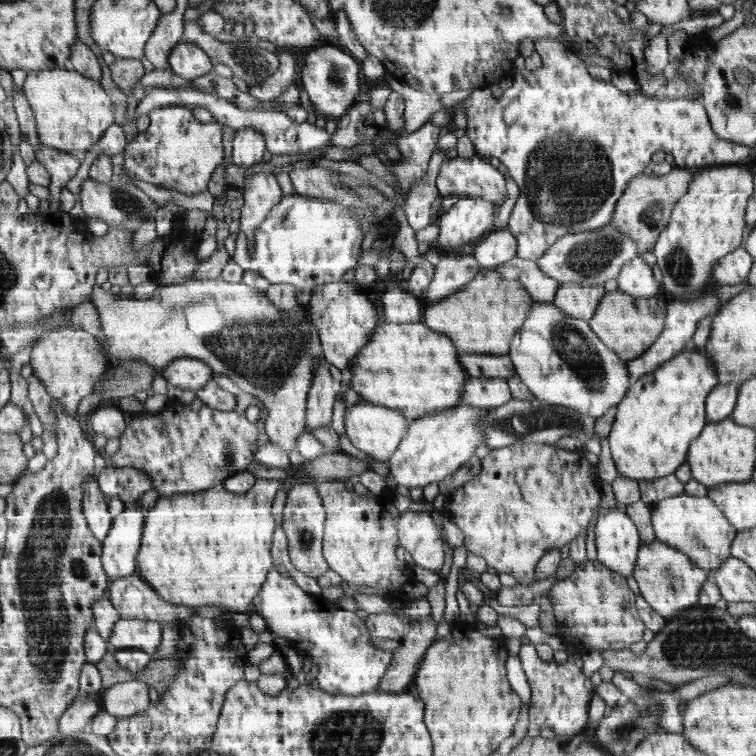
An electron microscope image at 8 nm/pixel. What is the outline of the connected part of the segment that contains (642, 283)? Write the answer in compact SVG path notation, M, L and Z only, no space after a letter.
M638 256L624 264L619 278L619 289L634 297L651 298L658 292L659 283L651 274L650 264Z

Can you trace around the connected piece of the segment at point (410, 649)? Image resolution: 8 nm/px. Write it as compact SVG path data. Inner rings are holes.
M432 620L410 622L409 634L403 640L403 646L395 650L394 660L377 691L400 693L407 691L414 681L417 668L424 661L428 649L434 644L437 624Z

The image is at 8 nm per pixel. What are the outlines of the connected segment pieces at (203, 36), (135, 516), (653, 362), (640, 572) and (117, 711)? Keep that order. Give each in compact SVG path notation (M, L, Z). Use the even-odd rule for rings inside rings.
M195 19L185 21L184 34L189 43L198 45L201 49L204 49L205 52L208 52L208 56L211 57L215 63L227 64L227 66L233 70L234 76L241 78L249 86L263 85L267 81L267 78L276 74L281 67L279 54L261 48L259 44L256 44L256 39L247 41L246 43L229 42L228 40L221 42L221 40L217 40L215 36L211 36L211 34L205 32L205 30L197 24Z
M137 502L126 505L113 522L104 541L104 570L111 581L138 574L138 557L144 539L146 511L141 512Z
M711 291L711 293L705 293L693 301L685 302L671 302L668 306L668 316L665 318L665 328L663 331L657 335L655 342L647 351L636 358L635 360L628 361L629 367L629 377L631 377L631 382L641 379L641 376L647 375L648 372L655 371L661 363L664 363L666 360L672 359L673 356L679 354L680 351L683 351L686 347L689 346L690 340L692 339L693 333L697 326L699 320L703 318L713 317L720 309L722 304L717 298L717 293Z
M654 541L642 544L633 576L640 588L643 600L655 612L667 618L697 602L702 588L701 584L704 584L703 580L707 576L705 572L709 571L697 568L697 565L679 550L665 543Z
M137 677L117 683L105 690L103 704L105 710L117 718L131 718L148 711L151 706L149 683Z

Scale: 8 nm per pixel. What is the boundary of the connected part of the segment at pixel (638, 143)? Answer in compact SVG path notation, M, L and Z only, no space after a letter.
M541 38L535 41L534 45L535 52L541 56L543 62L541 69L535 71L525 69L521 73L515 73L512 77L512 85L499 98L495 98L493 90L488 88L475 89L466 100L459 102L455 107L448 110L451 116L457 110L464 111L464 114L469 118L467 133L469 138L473 140L473 144L475 144L476 154L487 160L489 158L498 158L507 167L509 175L520 186L520 197L516 202L507 228L517 237L517 243L519 243L517 256L523 259L539 260L557 242L557 239L570 234L599 230L609 225L613 220L613 216L615 216L617 202L621 200L621 196L624 196L628 184L632 183L637 176L642 175L644 168L651 162L651 156L657 151L672 154L675 165L679 168L703 166L710 168L711 166L736 164L741 160L745 160L752 152L752 149L748 146L717 137L699 99L652 100L651 97L645 97L638 91L632 93L619 92L619 88L613 86L612 83L591 78L591 74L587 70L588 65L585 64L579 53L570 48L564 40Z

